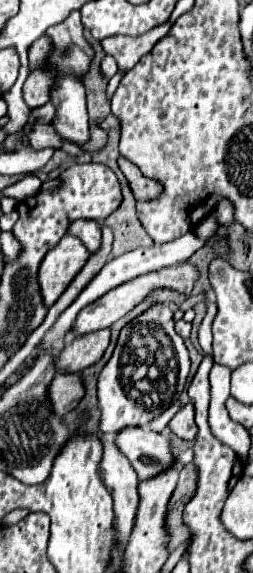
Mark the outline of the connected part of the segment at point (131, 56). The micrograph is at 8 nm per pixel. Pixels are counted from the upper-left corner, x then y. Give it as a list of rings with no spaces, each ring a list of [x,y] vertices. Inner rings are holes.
[[[165,22],[163,26],[157,26],[153,30],[149,30],[147,34],[139,36],[139,38],[131,38],[131,36],[111,36],[101,40],[101,48],[105,54],[113,56],[117,62],[117,68],[121,72],[131,70],[153,46],[157,40],[161,40],[167,32],[169,32],[169,22]]]

